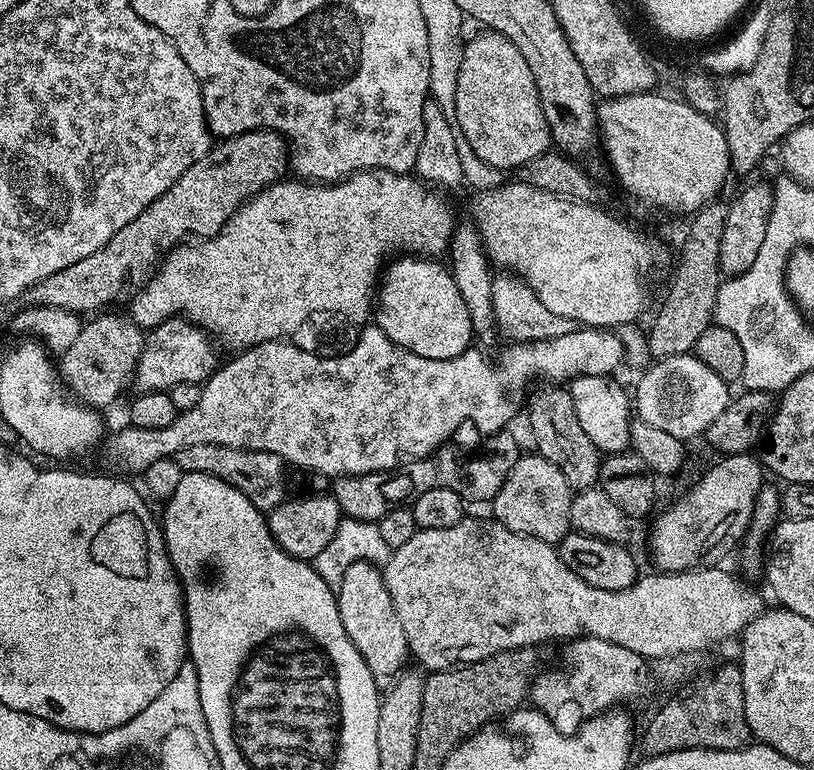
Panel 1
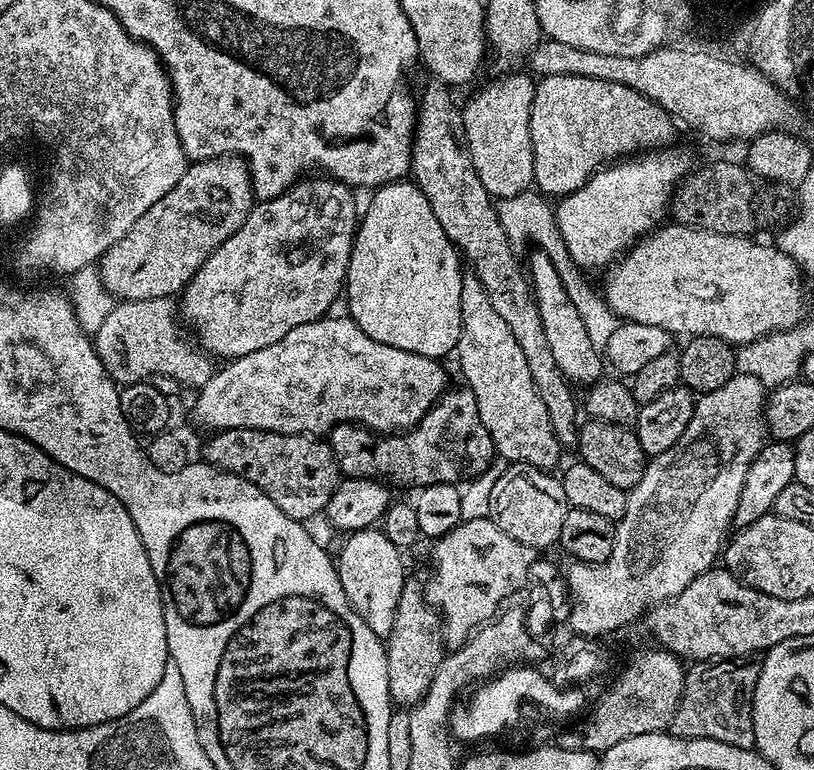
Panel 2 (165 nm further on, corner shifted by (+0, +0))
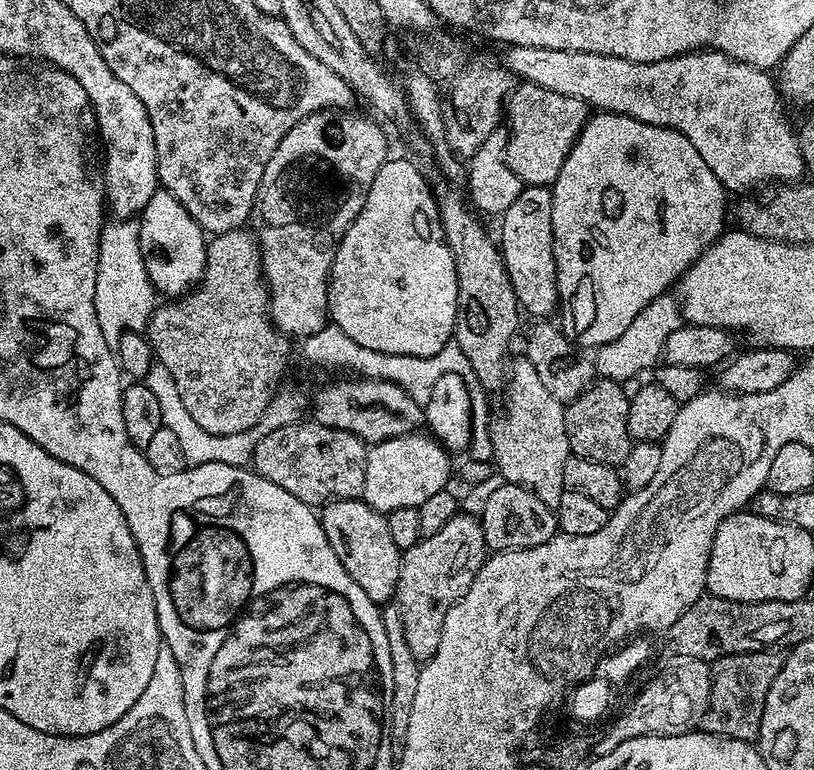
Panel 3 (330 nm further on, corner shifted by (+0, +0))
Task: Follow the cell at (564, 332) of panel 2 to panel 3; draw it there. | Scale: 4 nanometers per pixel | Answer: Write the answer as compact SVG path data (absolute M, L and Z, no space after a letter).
M533 184L521 187L518 198L510 205L504 215L499 217L500 236L498 235L498 247L506 274L510 278L510 286L514 286L514 294L521 309L528 312L532 318L548 318L560 307L560 295L558 294L558 282L556 281L556 259L554 258L554 222L552 221L552 190L543 184Z

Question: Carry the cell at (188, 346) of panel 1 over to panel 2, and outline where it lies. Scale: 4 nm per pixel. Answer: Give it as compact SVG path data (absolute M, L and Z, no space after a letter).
M301 178L278 198L253 203L246 222L215 248L190 278L178 296L178 312L183 323L196 331L195 343L209 356L227 362L254 350L274 346L294 326L322 320L333 311L332 303L341 299L348 278L352 241L358 227L357 193L341 180Z

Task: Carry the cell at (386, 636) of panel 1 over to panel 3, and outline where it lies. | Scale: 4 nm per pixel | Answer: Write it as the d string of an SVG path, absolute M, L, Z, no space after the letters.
M363 498L358 500L332 500L323 505L319 513L322 530L326 530L326 538L330 538L330 546L334 546L334 554L338 554L338 562L362 586L366 598L370 598L377 606L383 606L395 597L398 586L398 570L402 549L394 546L390 539L390 526L385 513L374 510Z

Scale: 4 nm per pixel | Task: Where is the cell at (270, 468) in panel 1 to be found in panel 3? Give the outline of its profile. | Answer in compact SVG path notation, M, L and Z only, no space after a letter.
M299 422L273 430L258 442L250 464L266 482L282 486L313 506L323 506L332 500L358 500L366 486L366 458L369 445L346 430L334 430L315 422Z

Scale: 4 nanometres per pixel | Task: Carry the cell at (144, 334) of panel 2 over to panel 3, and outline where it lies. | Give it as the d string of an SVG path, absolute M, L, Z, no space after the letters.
M247 227L235 228L229 232L215 233L208 240L208 253L206 254L206 266L204 267L204 276L195 288L184 293L179 298L169 299L161 303L156 311L148 317L146 327L148 342L152 346L152 355L166 370L170 370L170 378L174 378L174 386L178 386L178 394L182 397L182 403L185 404L190 418L202 426L210 434L242 434L242 430L250 430L263 417L266 408L271 404L271 398L281 387L280 379L284 376L284 371L288 368L288 359L292 356L292 348L289 337L276 329L272 323L270 315L270 293L268 285L264 282L264 267L260 261L260 244L256 241L255 235Z

